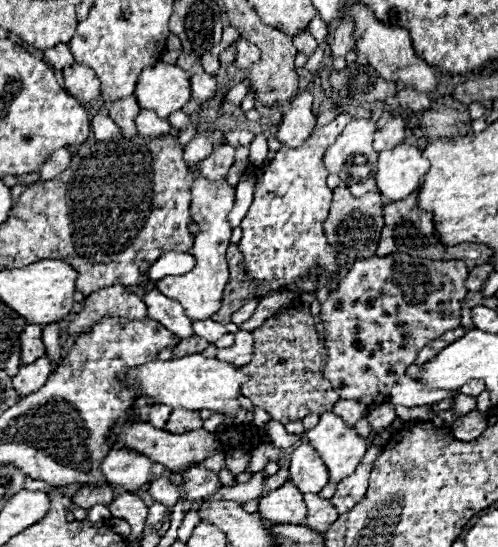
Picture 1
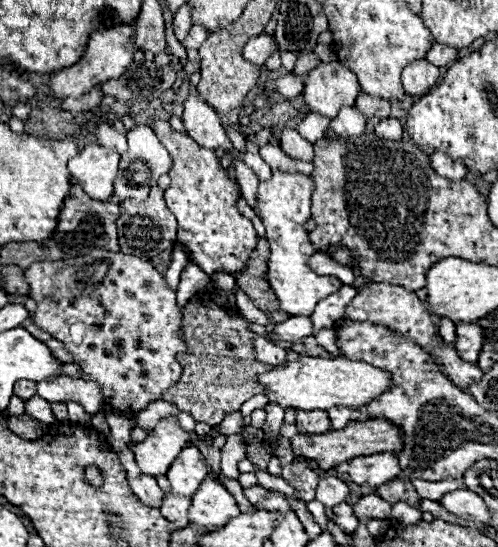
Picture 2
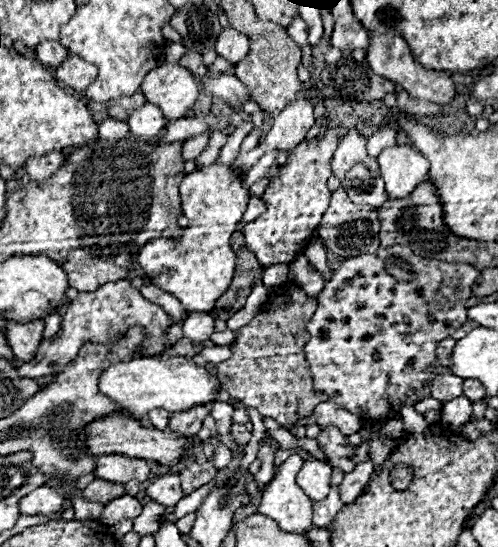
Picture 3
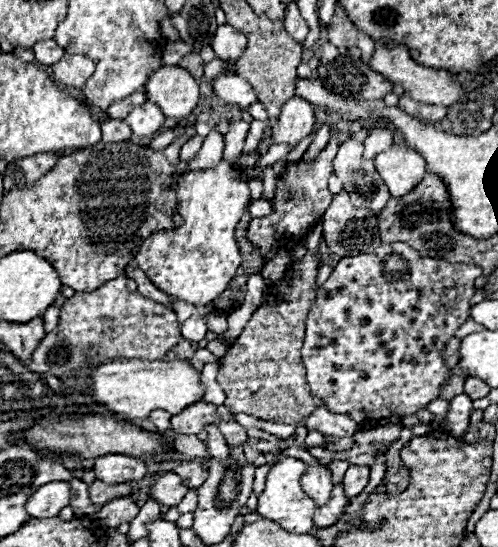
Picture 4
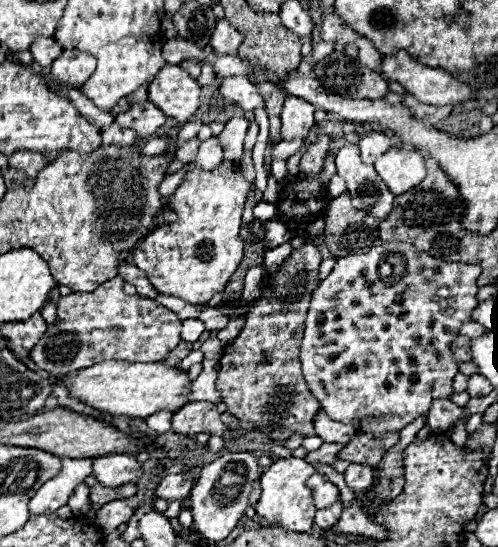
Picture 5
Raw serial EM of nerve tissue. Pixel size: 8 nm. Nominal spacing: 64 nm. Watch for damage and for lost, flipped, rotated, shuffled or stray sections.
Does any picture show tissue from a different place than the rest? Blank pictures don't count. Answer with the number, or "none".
none

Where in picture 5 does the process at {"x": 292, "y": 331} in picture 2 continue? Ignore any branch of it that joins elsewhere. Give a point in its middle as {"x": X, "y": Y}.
{"x": 193, "y": 329}

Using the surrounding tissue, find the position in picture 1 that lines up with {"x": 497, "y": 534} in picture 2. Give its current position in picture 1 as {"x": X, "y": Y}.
{"x": 0, "y": 534}

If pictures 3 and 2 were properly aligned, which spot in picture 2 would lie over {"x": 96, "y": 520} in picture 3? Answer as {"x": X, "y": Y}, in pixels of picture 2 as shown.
{"x": 401, "y": 520}

